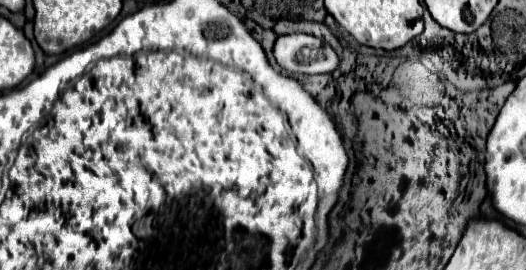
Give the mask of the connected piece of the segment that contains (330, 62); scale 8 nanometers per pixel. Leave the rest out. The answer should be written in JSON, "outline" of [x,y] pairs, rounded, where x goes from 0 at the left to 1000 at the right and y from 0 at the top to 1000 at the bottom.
{"outline":[[[582,122],[529,137],[517,196],[525,233],[548,270],[627,270],[643,248],[635,181],[612,159],[612,144]]]}

